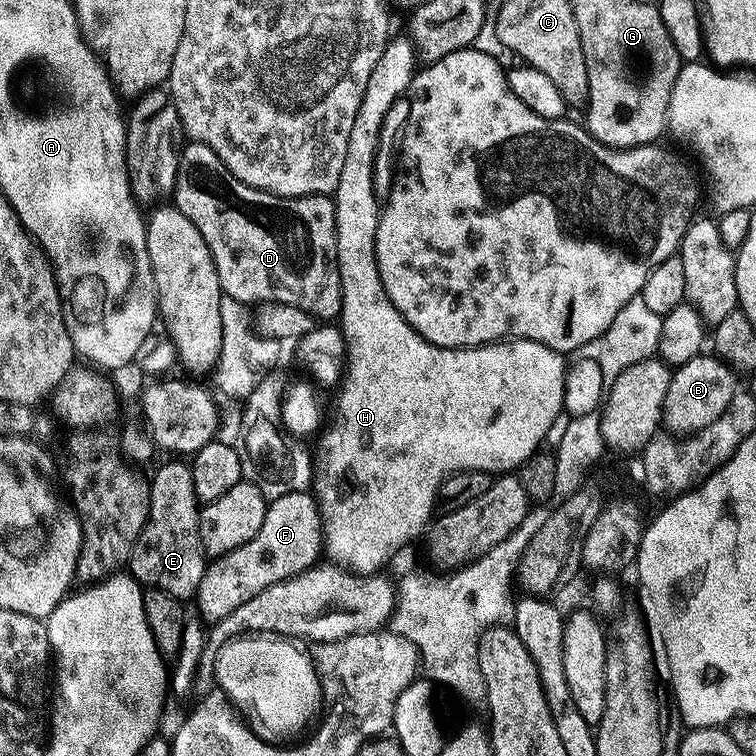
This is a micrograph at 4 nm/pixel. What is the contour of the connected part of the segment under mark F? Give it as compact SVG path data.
M311 491L282 494L282 498L269 503L266 518L262 518L262 526L250 542L215 557L205 567L195 601L200 602L208 621L226 618L226 614L238 610L238 606L262 594L262 590L313 567L321 559L323 546L324 519L315 495Z

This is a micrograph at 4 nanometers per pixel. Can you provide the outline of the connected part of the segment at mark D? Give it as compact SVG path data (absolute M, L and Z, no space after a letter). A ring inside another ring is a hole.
M188 142L180 154L174 206L206 238L223 295L249 306L298 306L320 322L339 317L342 290L336 253L336 206L329 197L275 196L246 186L226 170L222 158L210 146Z

